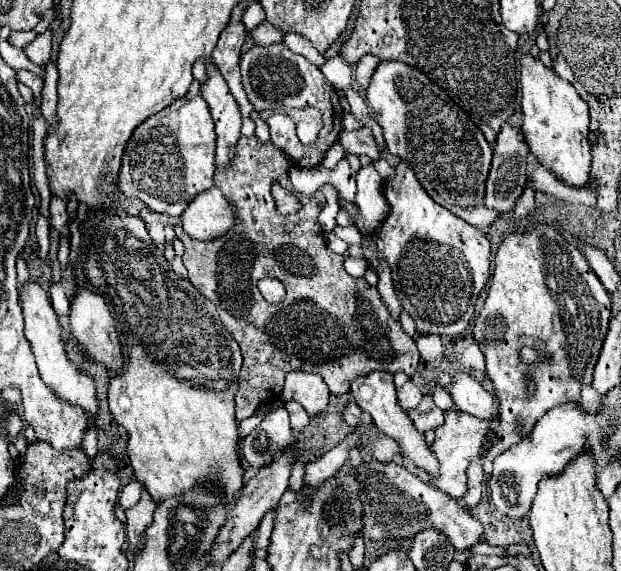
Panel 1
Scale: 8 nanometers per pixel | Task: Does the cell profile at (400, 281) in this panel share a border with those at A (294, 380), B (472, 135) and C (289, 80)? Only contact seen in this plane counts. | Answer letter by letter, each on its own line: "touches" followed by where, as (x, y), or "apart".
A: apart
B: touches (434, 200)
C: apart

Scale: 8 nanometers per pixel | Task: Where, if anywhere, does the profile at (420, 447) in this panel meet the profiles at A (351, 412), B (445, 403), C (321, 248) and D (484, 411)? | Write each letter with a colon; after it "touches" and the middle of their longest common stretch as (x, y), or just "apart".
A: touches (356, 404)
B: apart
C: touches (366, 374)
D: apart

